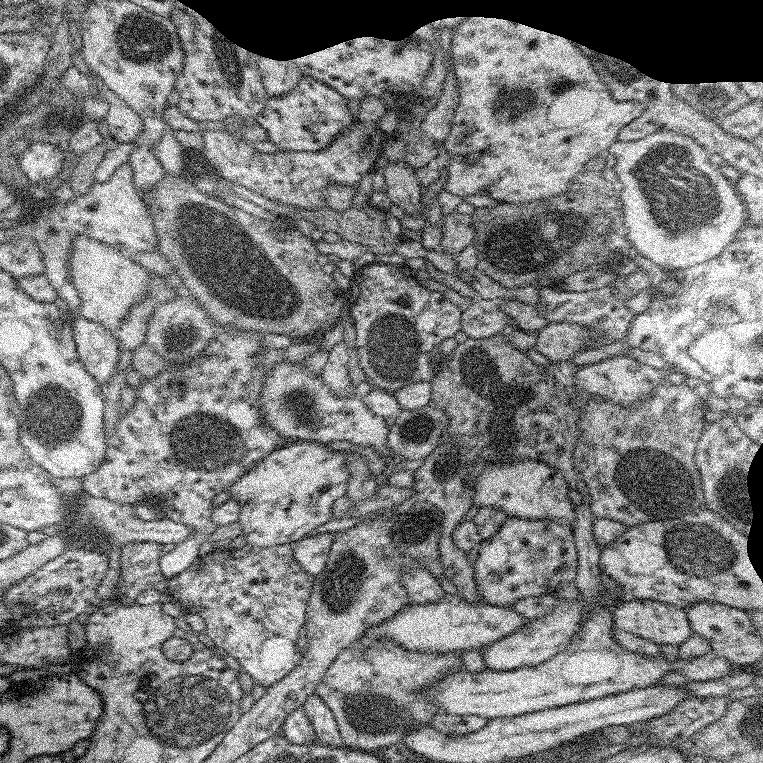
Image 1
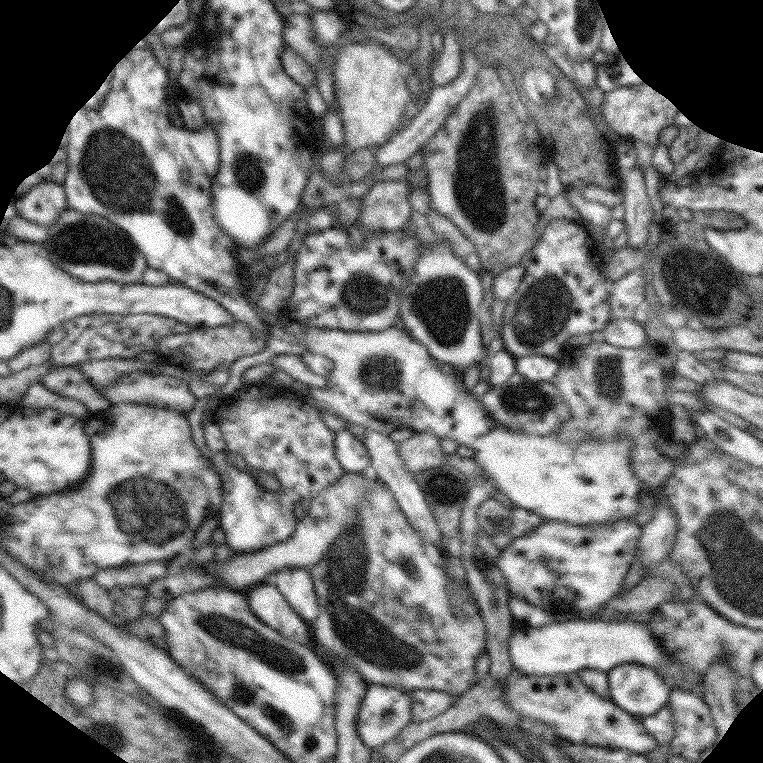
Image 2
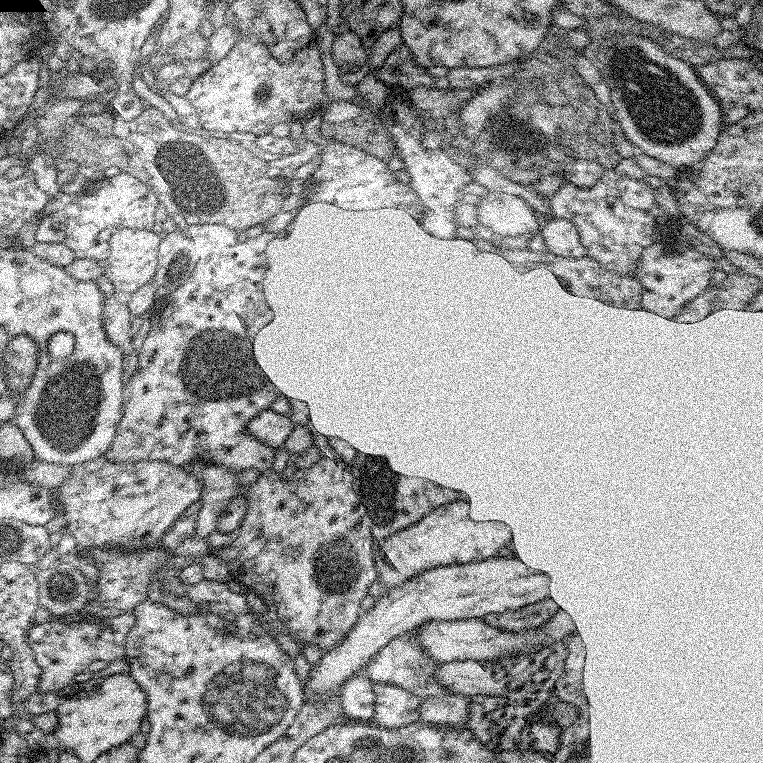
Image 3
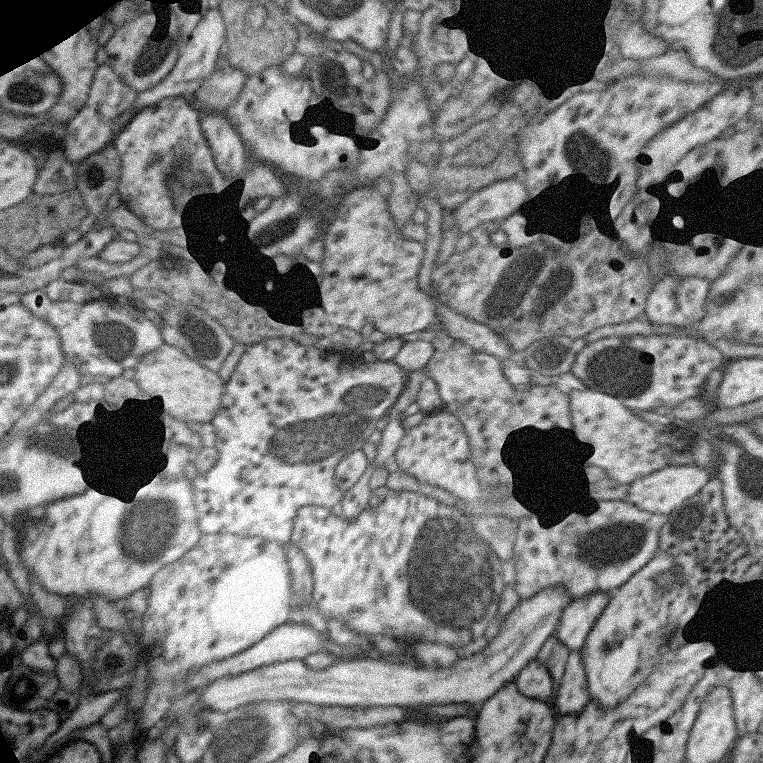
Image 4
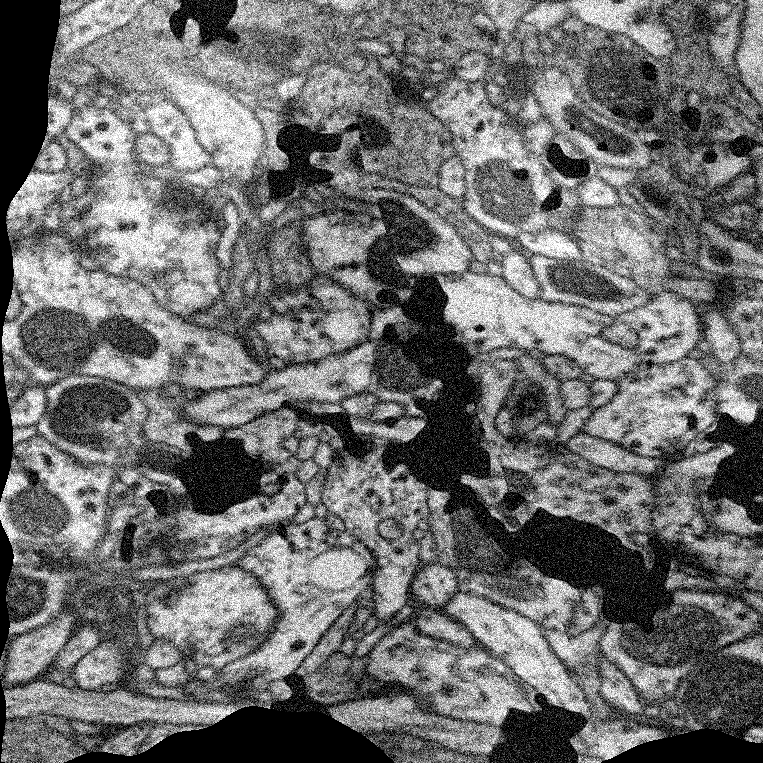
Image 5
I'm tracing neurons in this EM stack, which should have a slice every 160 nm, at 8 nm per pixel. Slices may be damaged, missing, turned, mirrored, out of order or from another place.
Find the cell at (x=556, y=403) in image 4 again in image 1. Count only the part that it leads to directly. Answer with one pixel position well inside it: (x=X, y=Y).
(x=359, y=588)

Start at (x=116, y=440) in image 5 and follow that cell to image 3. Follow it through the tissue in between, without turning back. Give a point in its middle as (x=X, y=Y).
(x=10, y=540)

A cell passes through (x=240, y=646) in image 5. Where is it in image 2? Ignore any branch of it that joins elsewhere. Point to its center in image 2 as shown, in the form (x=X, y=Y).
(x=39, y=447)

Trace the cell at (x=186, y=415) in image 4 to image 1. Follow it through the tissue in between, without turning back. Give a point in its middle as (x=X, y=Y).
(x=109, y=280)

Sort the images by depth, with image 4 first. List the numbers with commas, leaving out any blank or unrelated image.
4, 3, 1, 2, 5

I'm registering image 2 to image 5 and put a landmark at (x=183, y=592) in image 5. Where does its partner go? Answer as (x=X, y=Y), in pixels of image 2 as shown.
(x=37, y=430)

